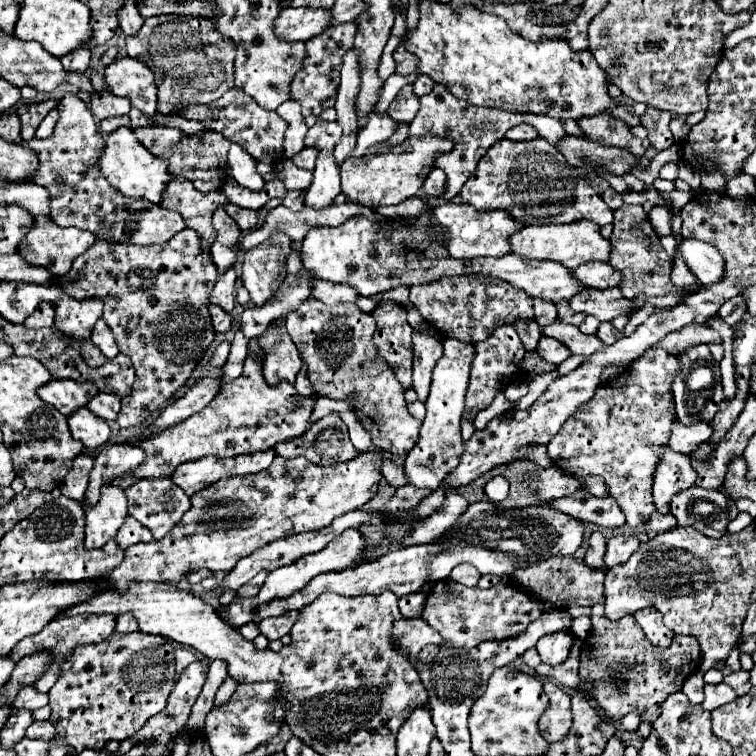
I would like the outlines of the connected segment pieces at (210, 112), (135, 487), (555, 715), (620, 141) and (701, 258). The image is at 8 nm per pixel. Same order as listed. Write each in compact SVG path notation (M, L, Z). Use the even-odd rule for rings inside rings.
M231 88L221 98L213 100L211 104L189 104L189 106L177 106L177 114L187 120L197 120L207 130L217 130L231 142L245 148L255 160L265 162L265 154L283 154L283 140L289 124L275 112L275 110L263 110L253 98L249 98L245 92Z
M141 478L135 484L131 484L125 490L125 494L129 502L129 514L141 524L149 526L155 540L169 534L173 526L183 518L183 514L191 508L189 496L185 496L183 490L177 484L173 484L169 478Z
M545 682L543 692L549 696L549 706L539 718L539 730L547 742L555 742L561 740L571 726L571 698L553 682Z
M609 112L605 114L597 114L597 116L585 116L577 120L577 126L581 128L581 132L595 140L601 142L603 146L617 146L617 148L625 148L635 156L643 156L645 148L641 144L639 138L635 138L629 130L629 126L623 120L613 118Z
M681 238L679 252L681 252L685 264L689 266L689 270L697 276L697 280L701 284L713 284L713 282L721 280L723 258L707 242L693 240L693 238Z

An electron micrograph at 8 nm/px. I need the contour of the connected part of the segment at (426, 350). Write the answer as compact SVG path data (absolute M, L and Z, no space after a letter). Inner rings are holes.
M415 332L413 334L413 388L417 392L419 402L425 402L431 386L433 368L443 356L443 346L439 336L427 334L427 332Z

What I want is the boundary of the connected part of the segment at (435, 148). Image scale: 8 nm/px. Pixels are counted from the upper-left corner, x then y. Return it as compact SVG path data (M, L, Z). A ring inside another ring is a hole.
M407 138L401 146L393 146L393 150L371 150L361 158L351 158L341 166L341 194L347 202L363 204L363 206L389 206L399 204L405 198L411 198L419 192L423 178L433 168L433 156L437 152L451 150L453 142L445 138Z

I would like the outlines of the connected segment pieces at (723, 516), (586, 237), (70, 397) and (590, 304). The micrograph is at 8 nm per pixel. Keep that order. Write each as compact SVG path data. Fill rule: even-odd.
M681 490L673 496L671 514L679 526L691 526L707 538L721 538L729 524L727 496L719 490Z
M571 222L571 224L561 224L561 226L525 226L523 230L515 232L509 236L509 246L511 252L527 258L527 260L555 260L571 270L585 262L593 260L609 260L609 240L605 240L599 234L599 226L593 226L593 222Z
M51 380L43 384L37 394L47 404L53 404L61 414L69 416L73 410L85 406L93 394L97 394L97 386L93 382L75 382L75 380Z
M587 288L581 294L569 300L573 312L583 312L595 316L597 320L613 320L619 314L633 314L637 310L635 300L629 300L621 294L619 288Z

